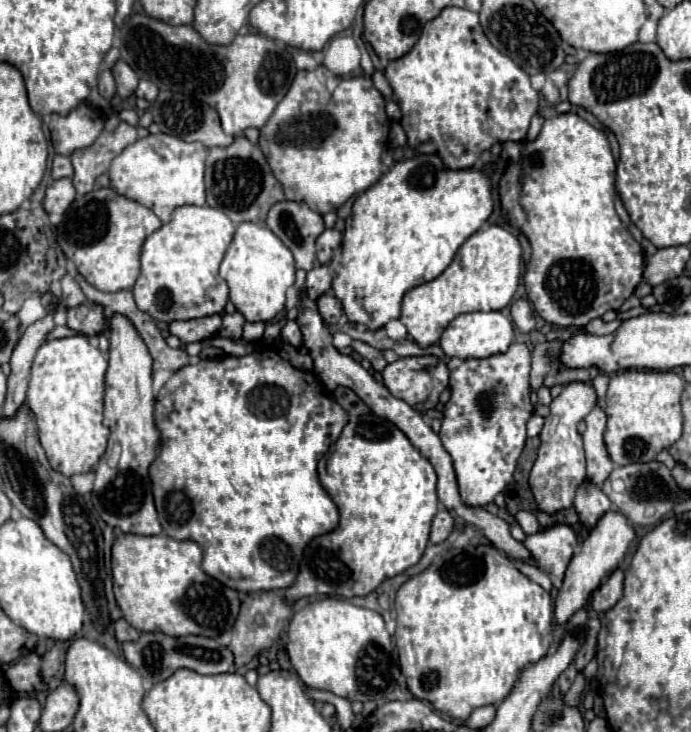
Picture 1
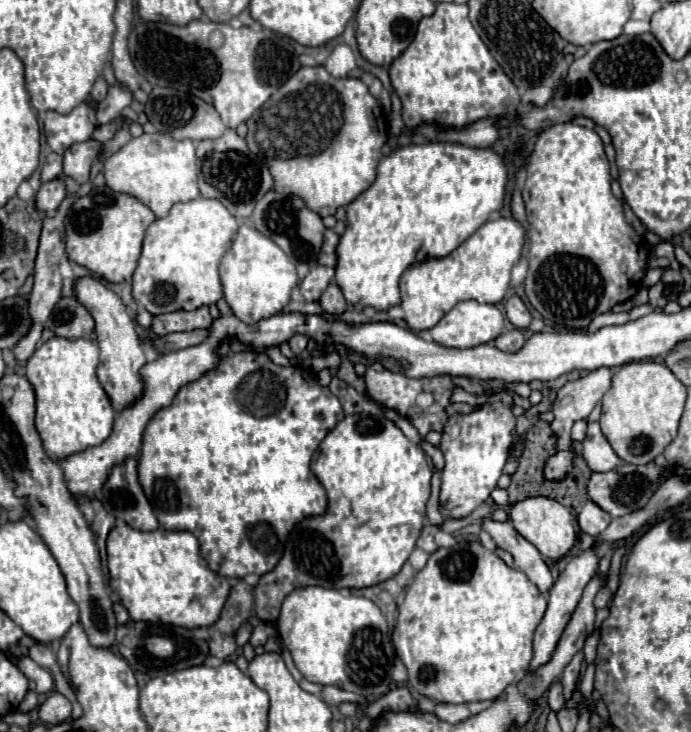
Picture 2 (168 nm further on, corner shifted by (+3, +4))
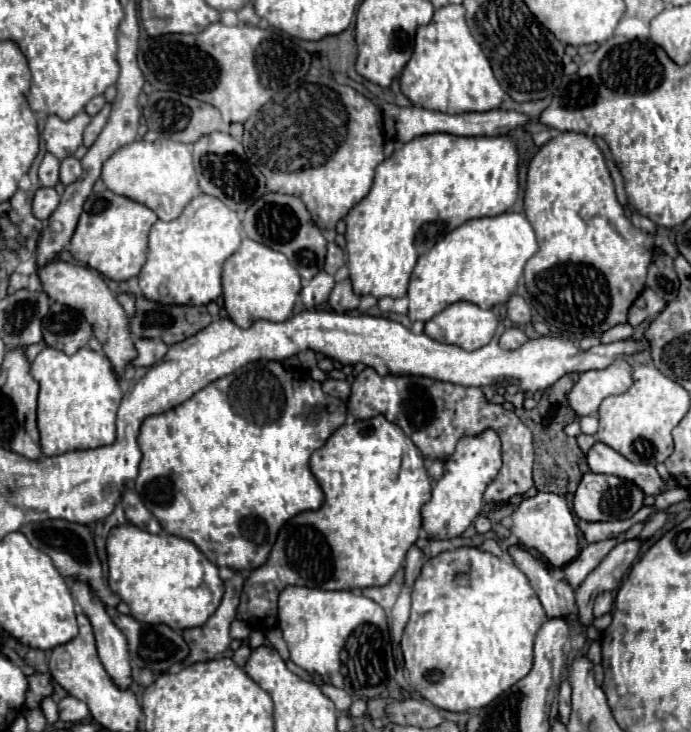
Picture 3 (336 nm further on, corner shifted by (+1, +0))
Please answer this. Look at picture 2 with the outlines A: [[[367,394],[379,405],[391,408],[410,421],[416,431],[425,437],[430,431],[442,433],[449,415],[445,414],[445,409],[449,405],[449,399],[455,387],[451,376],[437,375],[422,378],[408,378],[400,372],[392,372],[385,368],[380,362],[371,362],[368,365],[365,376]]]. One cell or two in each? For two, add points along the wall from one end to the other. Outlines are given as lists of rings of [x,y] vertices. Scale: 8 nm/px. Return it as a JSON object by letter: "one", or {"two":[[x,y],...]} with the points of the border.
{"A":"one"}

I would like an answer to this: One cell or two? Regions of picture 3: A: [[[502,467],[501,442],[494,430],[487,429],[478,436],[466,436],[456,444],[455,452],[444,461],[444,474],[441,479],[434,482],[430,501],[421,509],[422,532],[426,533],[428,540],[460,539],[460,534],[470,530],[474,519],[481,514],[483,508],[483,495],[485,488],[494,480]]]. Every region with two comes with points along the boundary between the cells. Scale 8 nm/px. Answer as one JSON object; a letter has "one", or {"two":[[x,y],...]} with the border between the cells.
{"A":"one"}

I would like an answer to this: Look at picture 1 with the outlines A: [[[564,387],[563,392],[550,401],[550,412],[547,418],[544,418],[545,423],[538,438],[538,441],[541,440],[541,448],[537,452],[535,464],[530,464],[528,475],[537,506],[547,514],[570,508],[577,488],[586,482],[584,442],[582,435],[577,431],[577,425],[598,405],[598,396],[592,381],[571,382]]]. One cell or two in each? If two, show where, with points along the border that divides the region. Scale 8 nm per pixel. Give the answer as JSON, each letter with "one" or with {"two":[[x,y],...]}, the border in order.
{"A":"one"}

